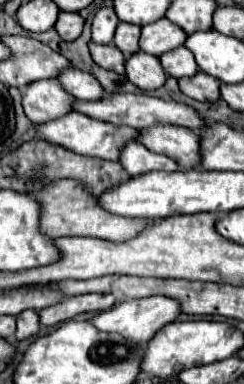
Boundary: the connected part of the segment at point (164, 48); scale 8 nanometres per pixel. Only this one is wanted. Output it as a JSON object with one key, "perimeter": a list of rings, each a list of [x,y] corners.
{"perimeter":[[[159,19],[157,23],[149,23],[145,27],[141,27],[141,39],[139,39],[139,47],[141,51],[149,53],[149,55],[163,55],[171,49],[177,49],[185,43],[187,33],[173,25],[169,19]]]}

